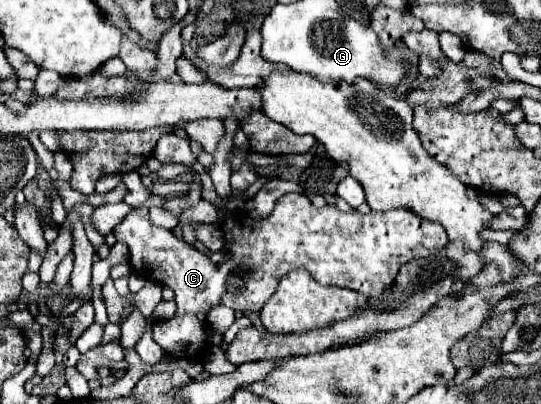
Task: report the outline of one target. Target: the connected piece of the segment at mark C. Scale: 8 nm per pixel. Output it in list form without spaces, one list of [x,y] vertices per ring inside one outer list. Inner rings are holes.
[[[303,194],[281,196],[273,212],[261,220],[247,216],[245,210],[233,210],[229,214],[221,226],[225,248],[223,260],[217,264],[187,242],[175,238],[171,230],[153,226],[147,206],[133,208],[113,230],[117,240],[129,246],[133,272],[157,280],[175,292],[175,302],[179,304],[175,318],[155,320],[153,324],[153,340],[171,356],[203,360],[207,354],[205,314],[217,304],[233,310],[259,312],[275,292],[279,278],[291,270],[303,268],[321,284],[379,296],[393,284],[401,264],[429,256],[449,242],[445,228],[405,208],[369,214],[361,214],[359,210],[341,212],[335,204],[317,208]]]

